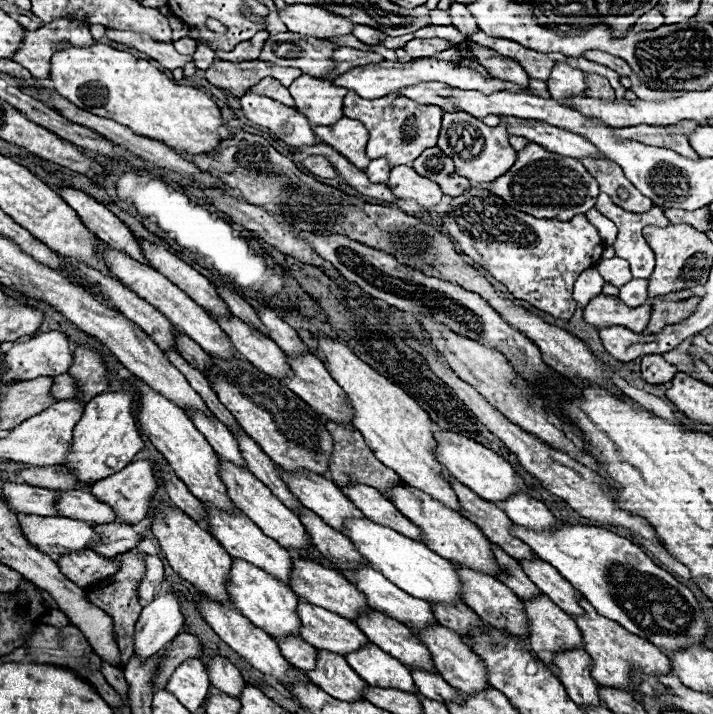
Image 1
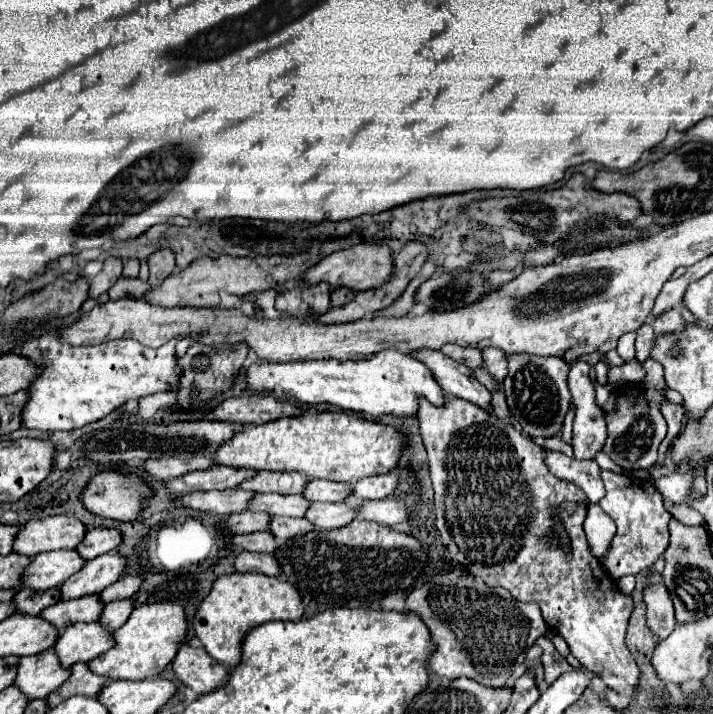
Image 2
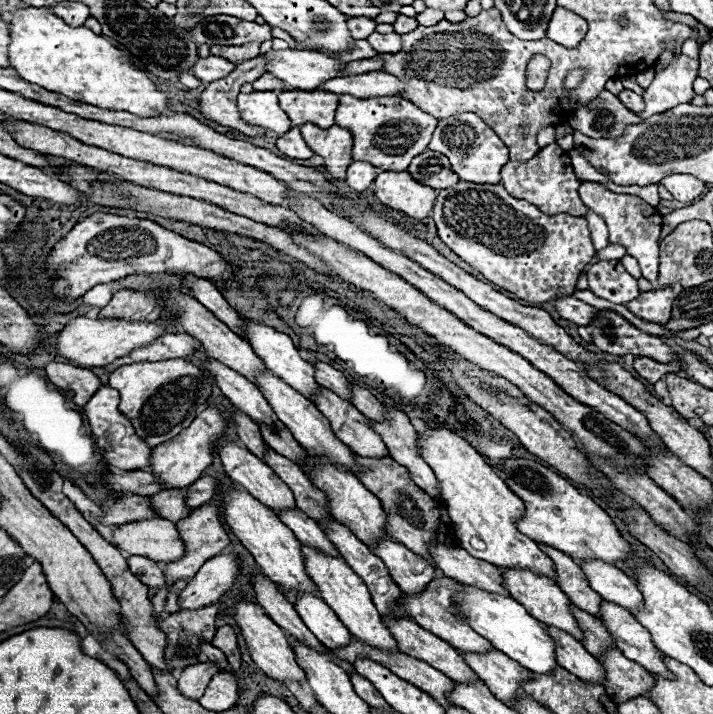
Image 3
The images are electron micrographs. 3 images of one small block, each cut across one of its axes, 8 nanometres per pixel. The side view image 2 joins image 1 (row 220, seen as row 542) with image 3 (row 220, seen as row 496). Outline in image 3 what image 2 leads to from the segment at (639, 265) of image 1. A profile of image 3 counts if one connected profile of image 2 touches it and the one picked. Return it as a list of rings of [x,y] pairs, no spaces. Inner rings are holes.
[[[582,182],[580,198],[592,212],[596,212],[606,222],[610,232],[608,242],[622,244],[626,248],[626,254],[638,260],[642,276],[646,280],[650,282],[658,280],[658,240],[660,240],[660,228],[662,228],[662,216],[658,214],[658,210],[638,196],[614,194],[608,188],[594,182]]]

